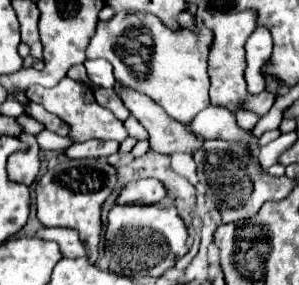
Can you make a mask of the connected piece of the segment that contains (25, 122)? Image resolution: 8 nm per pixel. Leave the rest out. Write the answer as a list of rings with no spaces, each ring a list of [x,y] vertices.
[[[22,114],[22,116],[18,116],[16,118],[18,122],[20,122],[20,126],[28,132],[28,134],[38,134],[40,130],[44,130],[44,126],[40,124],[40,122],[34,122],[30,116],[26,116],[26,114]]]

